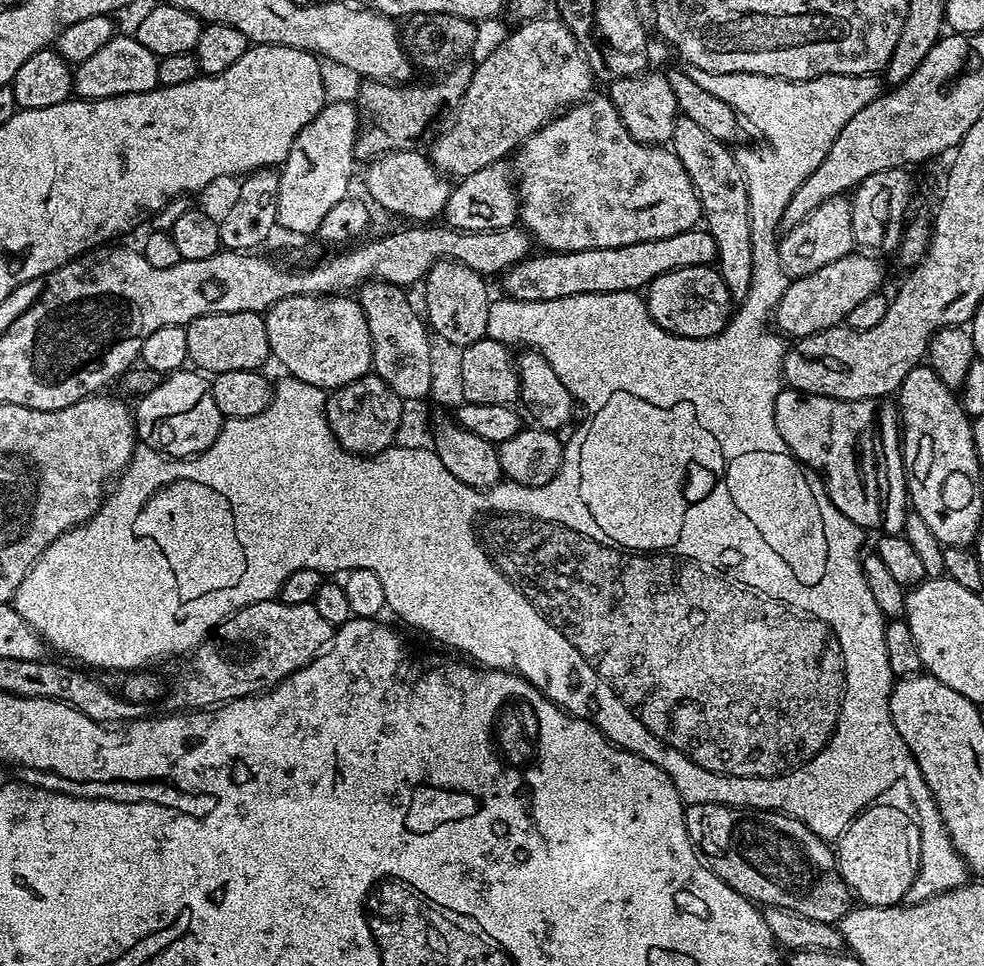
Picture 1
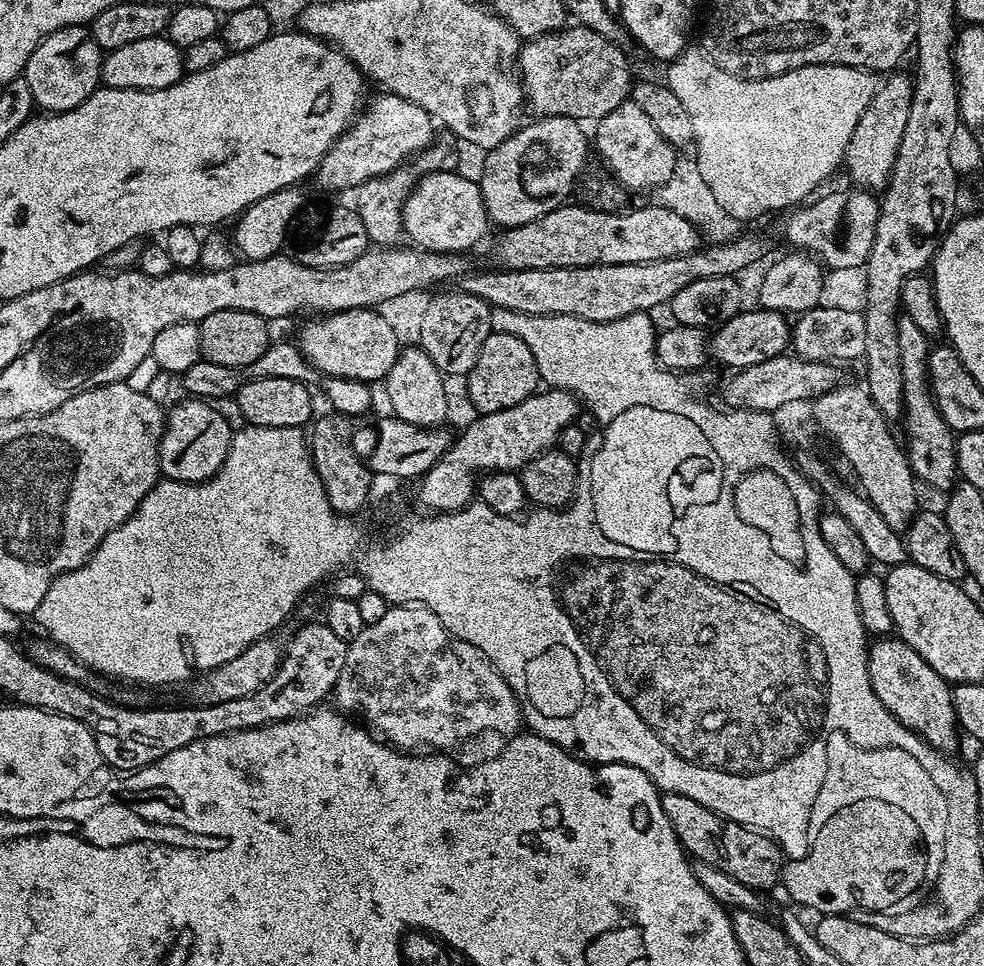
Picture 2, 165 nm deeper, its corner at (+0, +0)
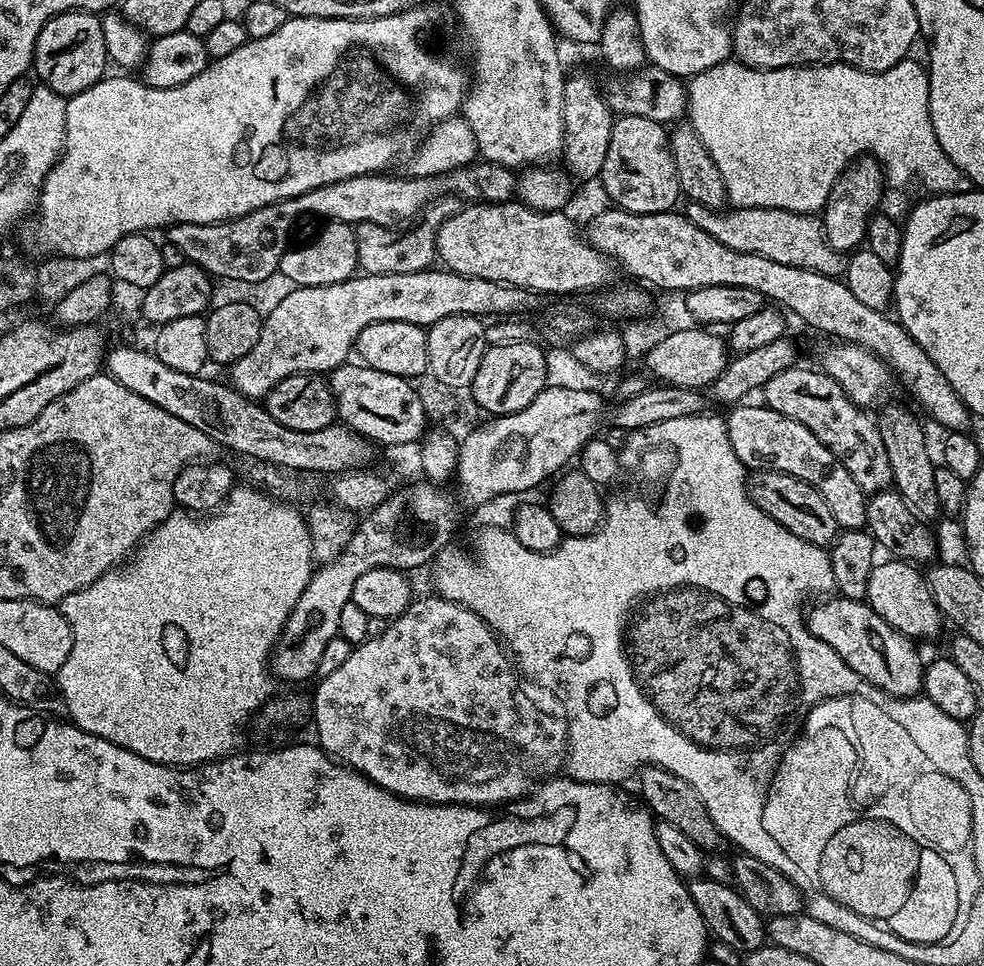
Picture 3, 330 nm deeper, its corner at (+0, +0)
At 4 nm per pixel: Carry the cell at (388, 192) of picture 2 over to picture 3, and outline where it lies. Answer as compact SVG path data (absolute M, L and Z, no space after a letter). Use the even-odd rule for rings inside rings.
M449 194L441 196L435 204L428 205L423 215L407 230L396 231L383 228L377 224L355 225L359 267L370 276L377 276L378 274L414 274L415 272L428 271L438 260L436 235L440 229L440 224L446 222L455 212L460 211L461 207L460 197Z

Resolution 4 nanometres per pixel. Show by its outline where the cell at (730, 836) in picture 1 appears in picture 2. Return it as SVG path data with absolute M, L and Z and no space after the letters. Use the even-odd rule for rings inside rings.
M666 792L660 801L689 857L706 862L722 870L722 874L730 874L730 878L738 878L738 882L757 890L765 890L781 879L786 857L768 836L714 814L714 810L702 806L702 802L694 802L694 798L686 798L686 794Z

